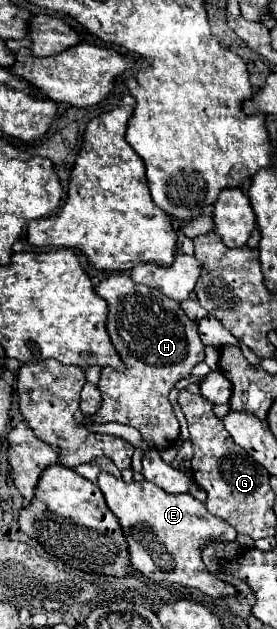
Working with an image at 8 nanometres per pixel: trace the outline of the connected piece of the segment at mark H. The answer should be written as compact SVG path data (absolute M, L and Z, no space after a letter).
M110 274L100 280L94 292L108 302L106 330L126 368L124 378L116 378L116 384L108 384L104 372L100 374L98 390L102 392L102 408L90 418L94 424L120 422L134 426L150 448L166 450L180 436L180 424L168 402L168 392L204 360L198 324L186 316L180 302L166 298L156 288L132 282L130 276Z

